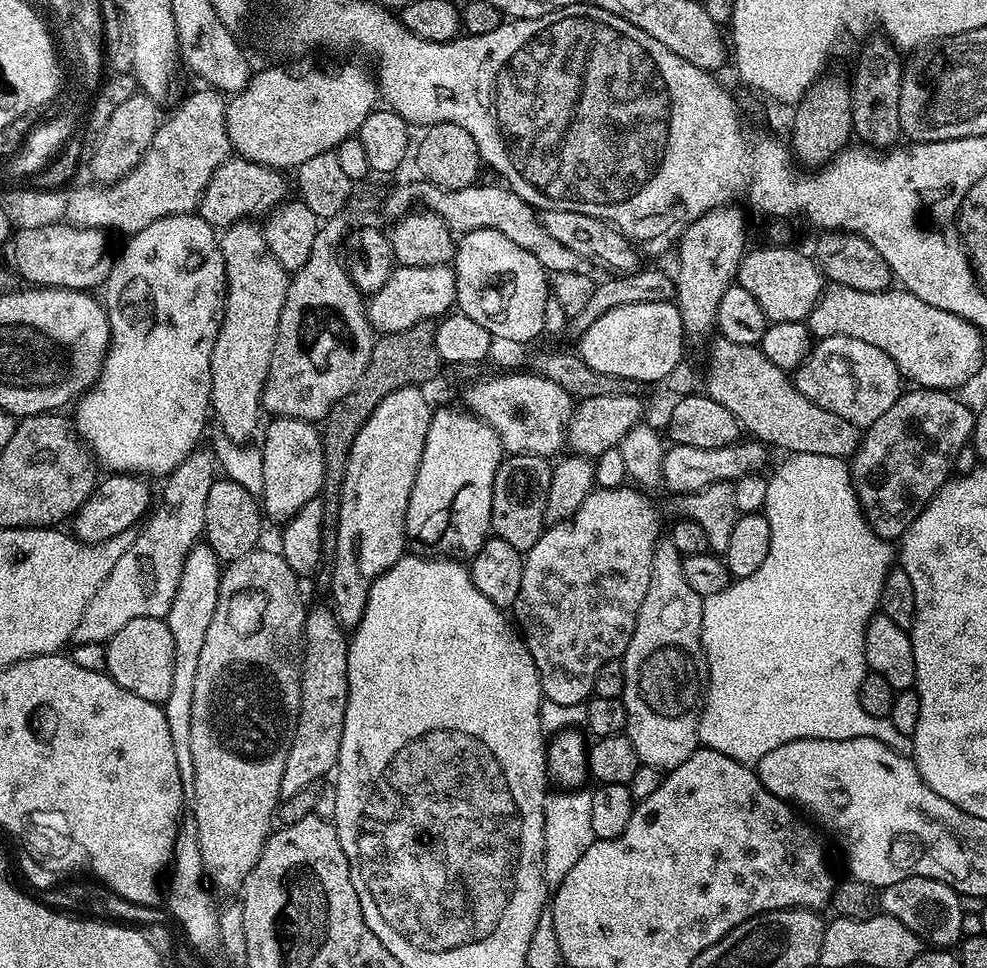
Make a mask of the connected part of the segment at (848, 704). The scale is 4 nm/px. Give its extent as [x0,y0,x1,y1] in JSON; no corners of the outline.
[698,453,912,766]

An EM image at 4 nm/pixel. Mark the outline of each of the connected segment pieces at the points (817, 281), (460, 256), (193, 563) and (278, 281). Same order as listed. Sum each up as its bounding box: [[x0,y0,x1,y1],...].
[[735,246,826,324],[454,230,550,344],[162,542,222,786],[210,219,290,445]]

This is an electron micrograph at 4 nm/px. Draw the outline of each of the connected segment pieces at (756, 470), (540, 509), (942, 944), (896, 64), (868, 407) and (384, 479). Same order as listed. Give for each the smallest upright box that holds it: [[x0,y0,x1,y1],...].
[[662,438,769,494],[491,454,553,554],[880,876,962,949],[850,34,904,150],[794,336,902,430],[332,387,434,630]]

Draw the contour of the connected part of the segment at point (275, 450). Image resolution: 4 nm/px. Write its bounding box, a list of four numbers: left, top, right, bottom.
[260,416,324,522]

